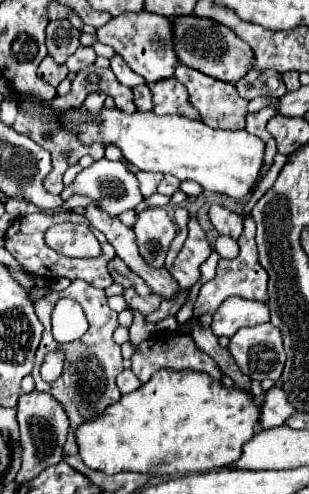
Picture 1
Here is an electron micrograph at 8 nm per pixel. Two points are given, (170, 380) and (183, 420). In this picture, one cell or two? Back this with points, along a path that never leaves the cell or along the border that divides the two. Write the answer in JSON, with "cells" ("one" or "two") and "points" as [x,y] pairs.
{"cells":"one","points":[[172,401]]}

